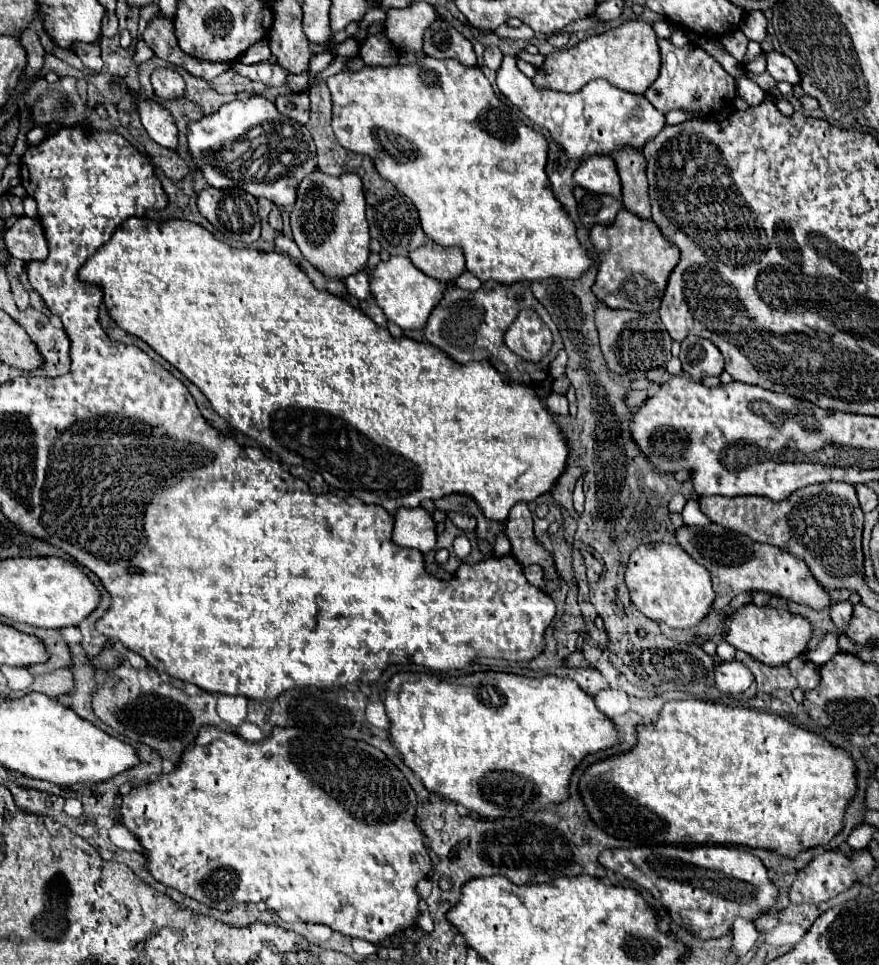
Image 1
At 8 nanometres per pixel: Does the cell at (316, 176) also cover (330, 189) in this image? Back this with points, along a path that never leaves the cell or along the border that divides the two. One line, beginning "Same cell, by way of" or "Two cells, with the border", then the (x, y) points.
Same cell, by way of (331, 187)

